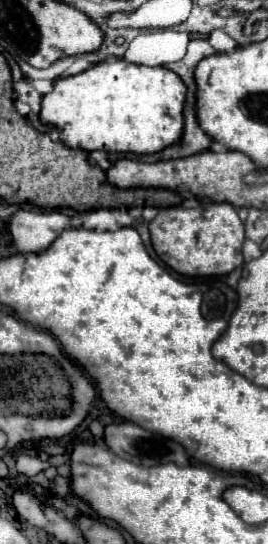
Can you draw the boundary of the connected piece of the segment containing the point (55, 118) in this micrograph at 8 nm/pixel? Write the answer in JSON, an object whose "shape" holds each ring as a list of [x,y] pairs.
{"shape":[[[125,59],[103,61],[91,69],[59,77],[53,83],[53,89],[41,97],[41,123],[53,127],[59,133],[59,139],[73,149],[83,151],[117,151],[117,153],[157,153],[167,145],[179,143],[183,133],[183,103],[185,103],[185,85],[183,81],[165,67],[145,67],[135,65]]]}

